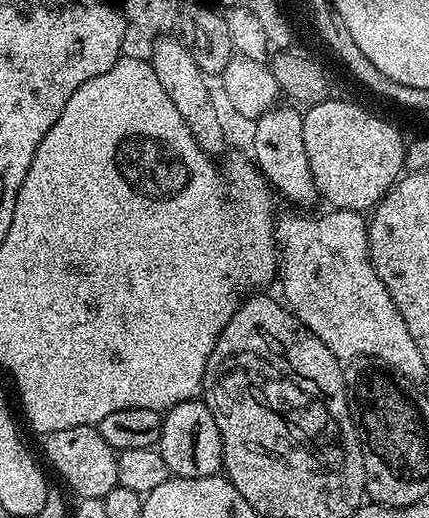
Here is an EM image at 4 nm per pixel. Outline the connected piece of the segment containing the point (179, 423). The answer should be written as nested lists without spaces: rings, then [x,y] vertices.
[[[202,400],[177,404],[163,414],[163,427],[158,447],[161,460],[176,478],[214,478],[223,469],[223,445],[217,420]]]

